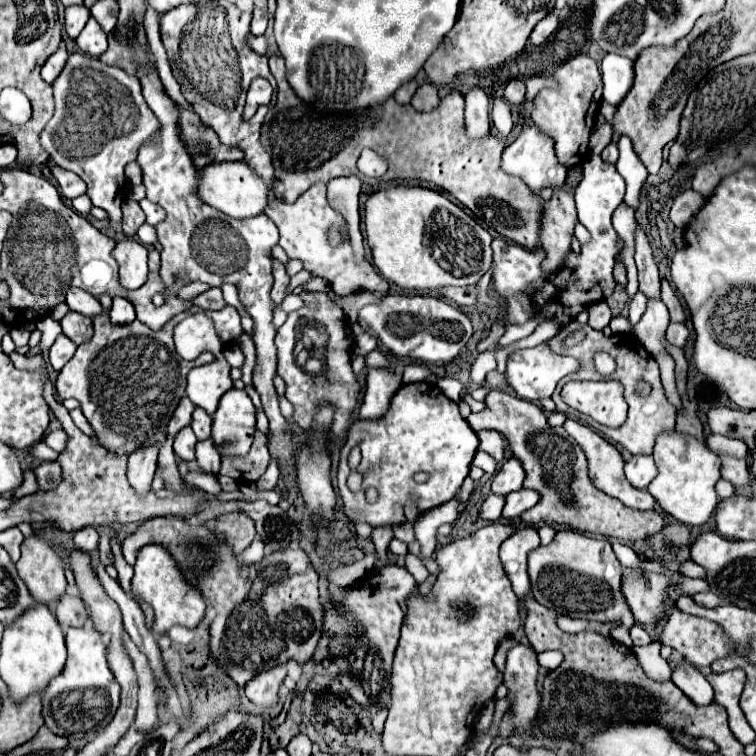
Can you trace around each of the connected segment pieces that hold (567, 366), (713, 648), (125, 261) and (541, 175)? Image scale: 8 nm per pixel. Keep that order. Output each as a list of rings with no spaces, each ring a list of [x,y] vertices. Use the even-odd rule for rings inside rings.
[[[539,344],[535,348],[529,348],[529,350],[517,350],[515,354],[511,354],[509,362],[507,362],[507,382],[509,386],[515,390],[515,394],[523,400],[531,400],[531,402],[537,402],[537,400],[543,400],[543,398],[551,398],[557,382],[575,372],[577,370],[577,360],[575,358],[567,358],[567,356],[559,356],[555,354],[547,344]]]
[[[677,608],[663,628],[661,642],[677,650],[697,668],[711,666],[713,660],[731,652],[729,638],[715,622],[683,614]]]
[[[123,240],[115,246],[113,258],[119,264],[119,280],[127,290],[137,290],[147,280],[147,248],[137,240]]]
[[[527,122],[527,126],[523,126],[519,138],[511,146],[505,148],[501,168],[507,174],[519,176],[531,190],[559,188],[565,182],[565,174],[567,174],[567,168],[561,166],[559,160],[555,158],[555,142],[553,142],[553,138],[543,134],[543,130],[539,130],[533,122]]]

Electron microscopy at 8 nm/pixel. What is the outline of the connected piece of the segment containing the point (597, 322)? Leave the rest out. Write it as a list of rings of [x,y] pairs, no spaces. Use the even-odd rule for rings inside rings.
[[[603,300],[593,302],[589,306],[589,326],[591,328],[603,330],[605,326],[609,326],[609,320],[611,320],[611,310],[609,310],[609,306]]]

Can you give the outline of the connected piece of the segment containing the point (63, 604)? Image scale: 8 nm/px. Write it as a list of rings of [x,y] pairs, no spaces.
[[[63,594],[55,606],[55,616],[63,630],[71,626],[83,626],[87,620],[87,606],[77,594]]]

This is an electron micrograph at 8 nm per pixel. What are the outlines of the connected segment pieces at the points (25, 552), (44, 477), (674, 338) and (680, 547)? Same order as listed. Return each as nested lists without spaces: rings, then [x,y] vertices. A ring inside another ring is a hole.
[[[33,534],[21,544],[21,558],[17,562],[19,576],[27,584],[37,602],[53,606],[65,592],[67,560],[61,552],[51,548],[51,542],[41,534]]]
[[[41,462],[39,466],[33,468],[33,474],[37,478],[37,486],[41,492],[49,492],[59,484],[61,478],[61,466],[59,462]]]
[[[671,322],[671,324],[669,324],[669,328],[667,328],[667,340],[669,340],[673,346],[683,348],[685,342],[687,342],[687,338],[689,338],[689,330],[687,330],[685,324],[681,324],[681,322]]]
[[[679,522],[667,524],[661,532],[653,534],[647,542],[655,550],[655,554],[667,564],[689,560],[691,540],[689,540],[689,528],[685,524]]]

